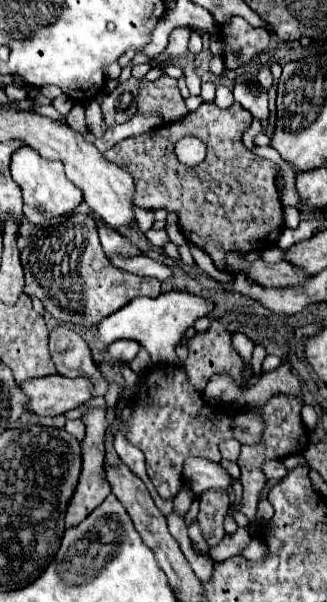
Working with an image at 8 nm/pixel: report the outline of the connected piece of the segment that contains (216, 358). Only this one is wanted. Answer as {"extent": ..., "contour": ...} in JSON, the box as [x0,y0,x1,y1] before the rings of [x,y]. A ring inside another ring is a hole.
{"extent":[184,321,246,391],"contour":[[[212,321],[206,333],[198,333],[194,339],[190,339],[190,355],[184,361],[184,369],[188,373],[188,381],[198,391],[204,391],[208,379],[220,371],[246,385],[242,367],[244,363],[230,343],[230,333],[220,321]]]}

